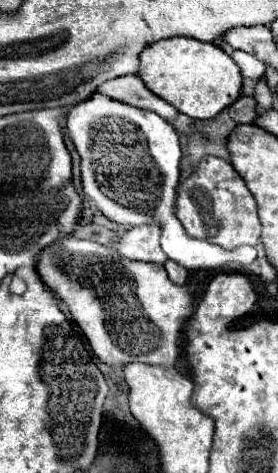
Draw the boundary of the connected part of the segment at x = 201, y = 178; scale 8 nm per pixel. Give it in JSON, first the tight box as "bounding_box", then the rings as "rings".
{"bounding_box":[176,156,260,250],"rings":[[[216,156],[202,158],[194,172],[178,186],[176,218],[182,222],[190,238],[218,244],[224,250],[234,250],[244,244],[256,246],[260,242],[260,220],[254,196],[232,164]]]}

